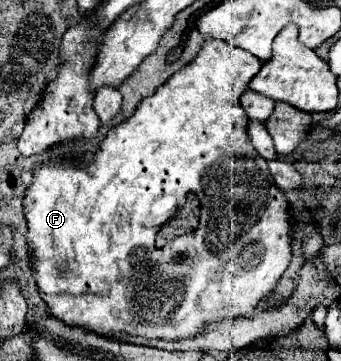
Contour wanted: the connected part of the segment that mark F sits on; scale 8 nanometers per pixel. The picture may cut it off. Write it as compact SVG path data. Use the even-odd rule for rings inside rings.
M206 40L204 46L200 48L198 56L186 64L176 76L172 76L166 84L162 84L152 96L144 98L134 114L112 126L106 134L106 138L100 142L98 150L94 152L90 164L84 166L74 166L70 162L62 160L46 160L42 164L34 166L34 180L26 190L24 196L24 216L28 222L28 232L26 232L26 242L28 248L32 250L32 268L34 268L34 280L38 284L40 298L48 304L50 312L54 318L64 322L66 326L76 326L76 328L86 328L88 332L96 334L130 334L130 336L140 336L146 340L186 340L198 336L204 326L212 322L220 322L224 318L238 318L238 316L248 316L256 310L258 302L266 298L274 288L276 282L280 280L282 272L290 264L290 214L288 214L288 202L280 188L276 186L266 160L254 152L248 136L246 136L246 124L248 116L244 108L240 106L240 96L244 90L248 90L248 82L254 78L254 74L262 68L262 62L252 56L250 52L244 52L242 48L232 46L226 40ZM188 192L198 194L202 202L202 216L200 216L200 226L196 232L184 234L182 238L176 238L174 242L168 242L162 250L154 246L154 238L160 230L162 224L166 224L178 210L180 204L186 202ZM180 258L180 262L172 262L174 268L170 268L170 260Z

